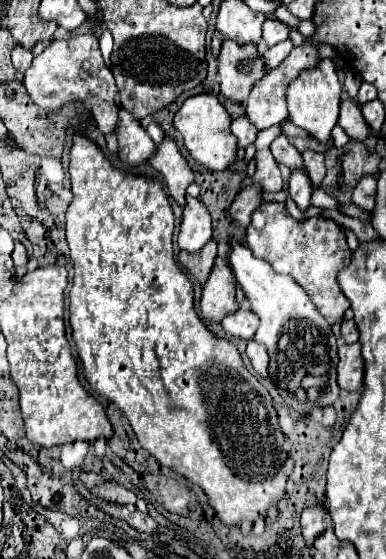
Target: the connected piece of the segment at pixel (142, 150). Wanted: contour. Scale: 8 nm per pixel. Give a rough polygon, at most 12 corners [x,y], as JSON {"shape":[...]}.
{"shape":[[121,110],[115,134],[129,168],[157,152],[145,128]]}

